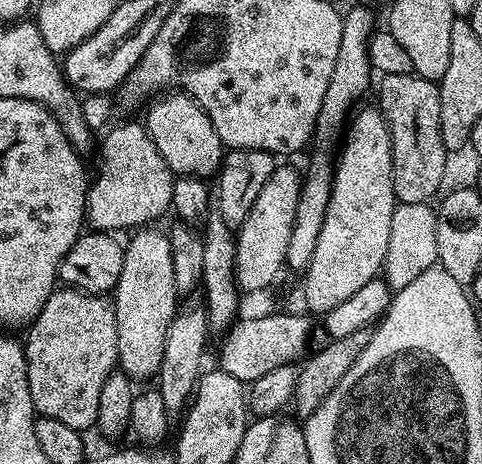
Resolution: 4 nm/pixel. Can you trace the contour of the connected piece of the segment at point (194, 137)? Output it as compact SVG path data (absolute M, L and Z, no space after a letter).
M180 90L159 95L152 101L144 125L172 172L178 176L194 175L201 178L215 175L223 162L226 147L200 103Z

